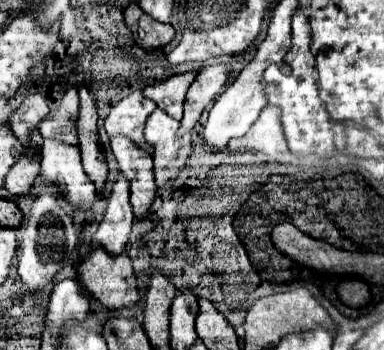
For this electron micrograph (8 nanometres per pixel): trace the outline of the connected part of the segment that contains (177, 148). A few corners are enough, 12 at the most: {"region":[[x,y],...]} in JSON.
{"region":[[156,108],[146,120],[158,188],[178,178],[192,154],[190,134]]}

